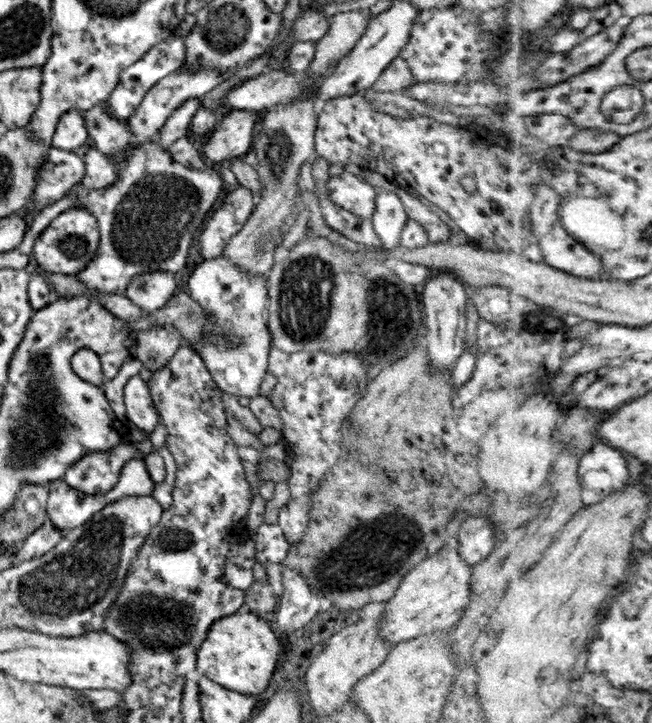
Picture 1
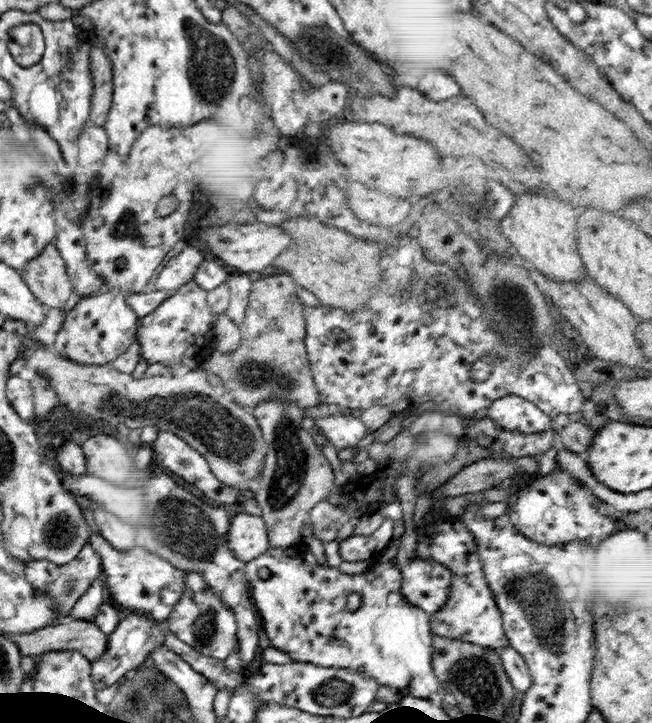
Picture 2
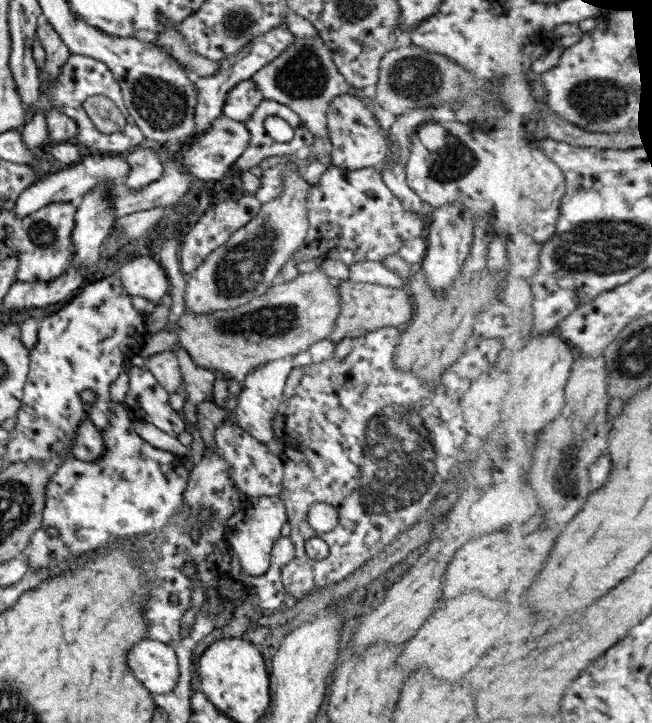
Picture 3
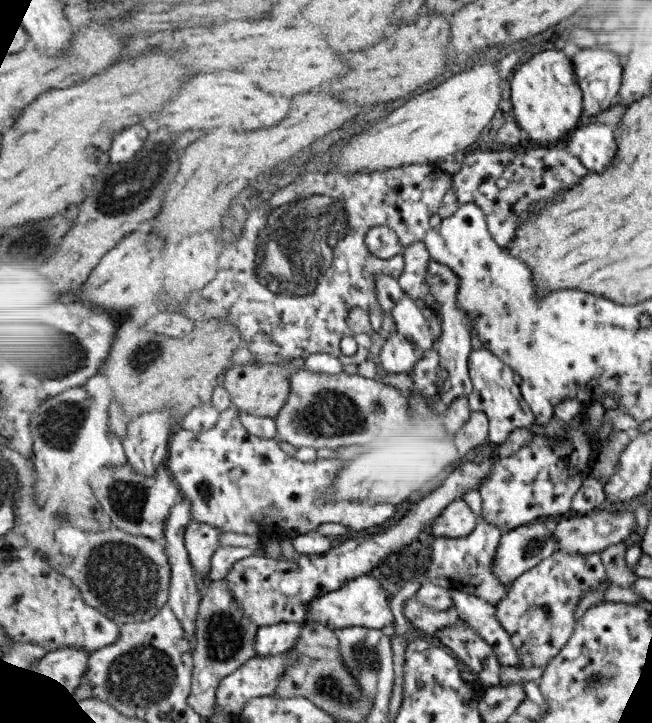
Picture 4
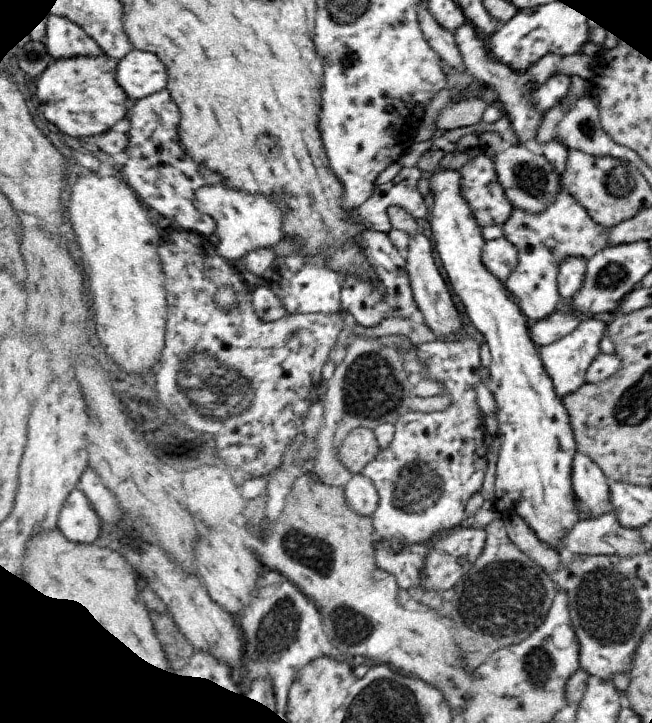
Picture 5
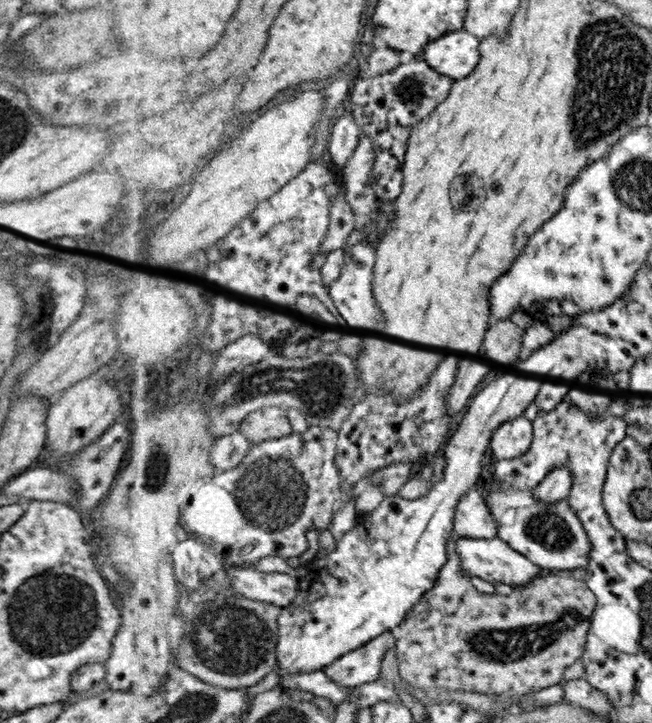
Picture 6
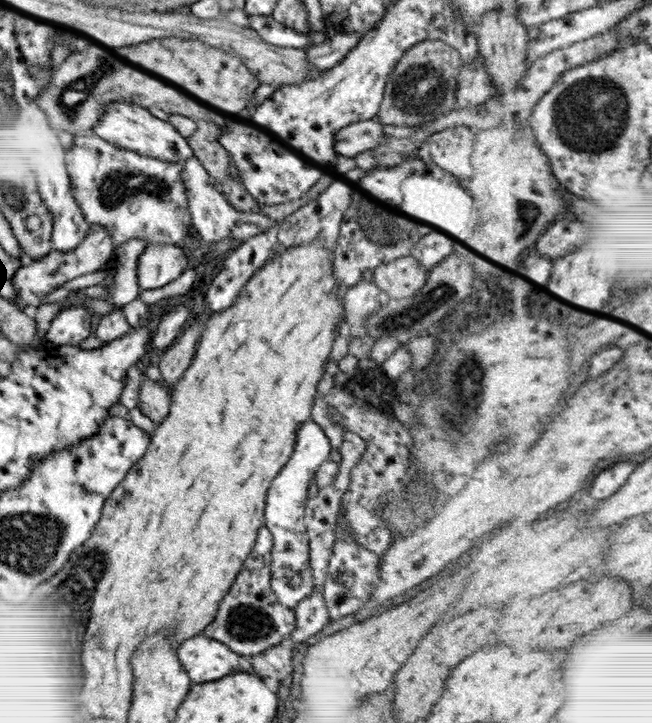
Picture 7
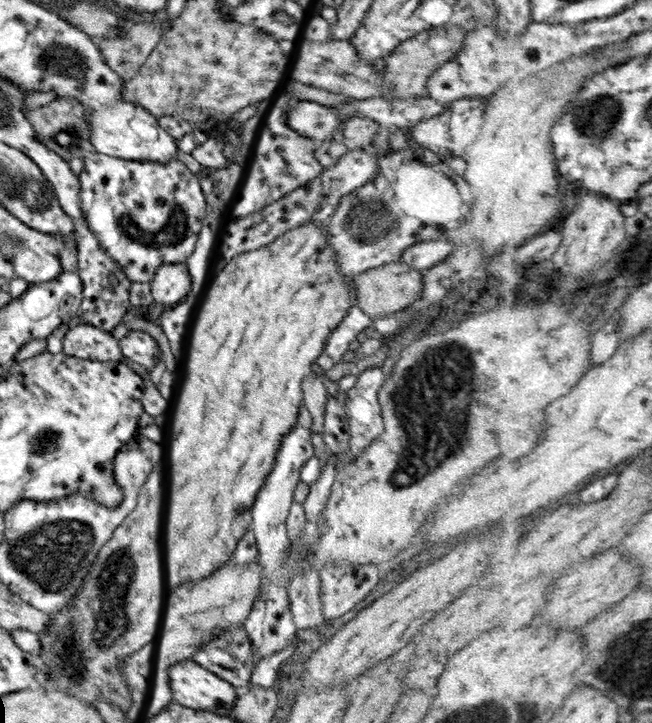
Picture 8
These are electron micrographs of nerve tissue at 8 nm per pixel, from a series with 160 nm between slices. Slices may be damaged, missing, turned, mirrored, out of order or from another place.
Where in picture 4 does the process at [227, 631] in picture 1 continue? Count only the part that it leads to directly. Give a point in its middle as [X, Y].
[548, 102]

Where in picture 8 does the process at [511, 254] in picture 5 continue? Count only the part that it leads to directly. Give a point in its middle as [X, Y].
[171, 284]

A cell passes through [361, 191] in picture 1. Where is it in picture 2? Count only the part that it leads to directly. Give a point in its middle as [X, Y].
[181, 327]

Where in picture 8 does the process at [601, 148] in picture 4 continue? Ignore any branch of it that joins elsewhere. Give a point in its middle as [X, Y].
[195, 688]

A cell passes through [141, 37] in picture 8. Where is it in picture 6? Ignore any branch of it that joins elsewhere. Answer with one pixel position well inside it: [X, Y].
[579, 690]

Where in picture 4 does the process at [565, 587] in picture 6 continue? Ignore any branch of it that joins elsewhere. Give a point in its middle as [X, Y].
[318, 673]

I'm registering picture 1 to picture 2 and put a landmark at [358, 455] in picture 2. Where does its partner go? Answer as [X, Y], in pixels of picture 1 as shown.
[232, 398]

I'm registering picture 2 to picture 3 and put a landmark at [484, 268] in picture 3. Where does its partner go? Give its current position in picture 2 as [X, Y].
[235, 202]

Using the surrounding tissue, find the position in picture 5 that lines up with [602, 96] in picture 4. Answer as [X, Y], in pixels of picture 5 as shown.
[98, 49]

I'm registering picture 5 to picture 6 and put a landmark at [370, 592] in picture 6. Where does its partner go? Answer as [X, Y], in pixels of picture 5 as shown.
[539, 459]

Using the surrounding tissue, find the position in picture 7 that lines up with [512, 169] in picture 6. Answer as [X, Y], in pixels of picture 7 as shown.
[141, 554]

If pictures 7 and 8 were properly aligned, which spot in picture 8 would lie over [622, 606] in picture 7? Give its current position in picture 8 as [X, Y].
[616, 610]

